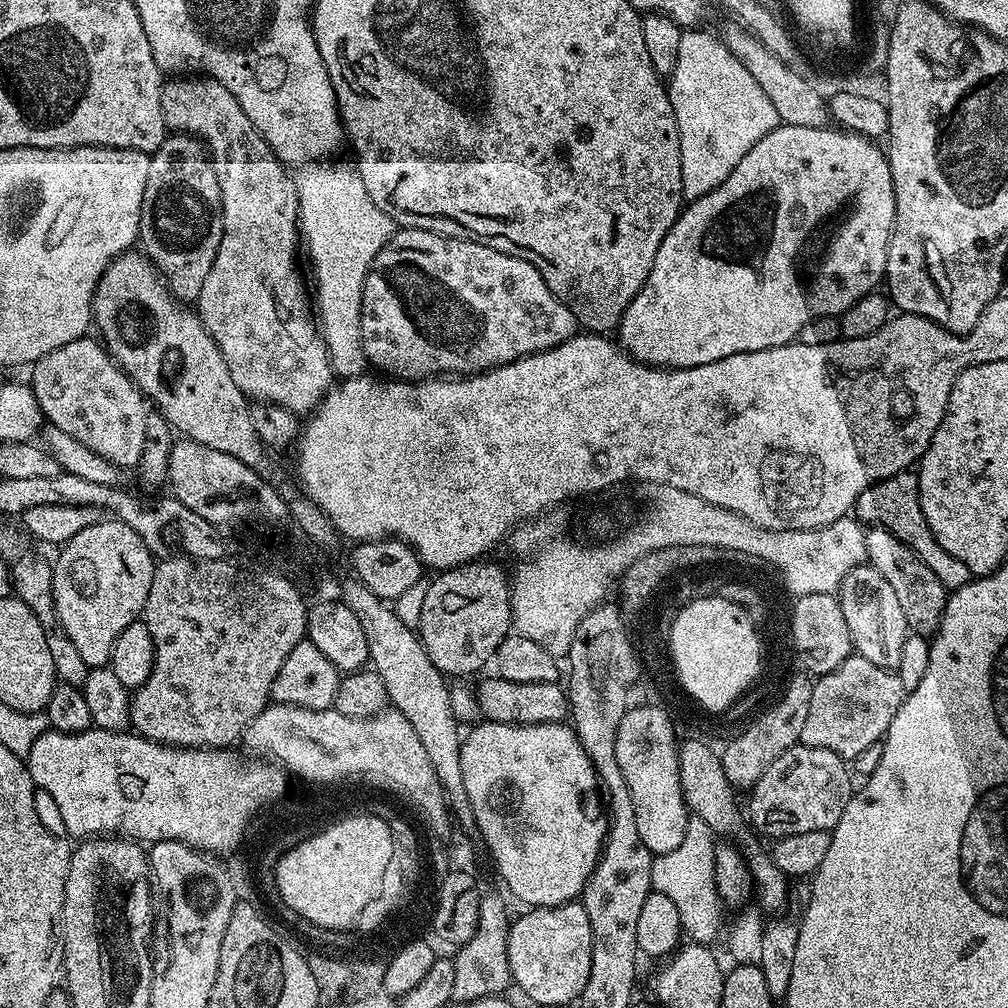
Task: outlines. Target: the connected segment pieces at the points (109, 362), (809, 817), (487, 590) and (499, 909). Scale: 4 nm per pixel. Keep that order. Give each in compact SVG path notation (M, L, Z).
M88 339L66 342L66 346L50 350L50 354L31 365L31 390L47 423L66 430L70 438L78 438L82 446L90 446L94 454L109 460L114 467L135 469L146 442L146 397L108 355L103 343Z
M799 743L786 750L750 789L748 816L761 837L806 834L806 830L828 832L836 827L842 810L846 810L850 802L854 791L851 779L849 765L838 754Z
M469 562L467 564L460 564L457 568L449 568L441 571L440 576L435 581L434 579L429 583L426 590L426 598L422 602L422 614L420 615L420 623L418 625L418 635L421 642L424 643L426 654L430 658L430 662L434 662L434 666L439 672L444 673L445 677L453 678L452 676L468 676L471 672L476 672L479 668L489 667L490 661L495 657L498 646L510 634L512 628L512 593L510 591L509 577L504 577L504 572L496 564L484 564L485 562Z
M485 891L478 906L478 926L470 942L459 945L454 953L454 994L457 1005L462 1002L474 1002L478 998L498 996L507 993L513 983L508 957L508 930L510 915L504 900L496 892Z

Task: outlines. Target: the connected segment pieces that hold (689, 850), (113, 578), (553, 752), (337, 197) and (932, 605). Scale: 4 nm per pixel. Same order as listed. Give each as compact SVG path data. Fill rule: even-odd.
M692 818L682 834L678 850L662 854L652 861L652 890L666 894L674 906L678 906L678 918L685 937L700 946L708 946L720 932L726 909L720 903L714 882L714 854L718 843L717 833L706 822Z
M101 518L98 523L86 526L86 530L74 534L74 538L63 545L61 552L64 553L54 560L52 585L62 630L66 630L67 637L70 642L74 642L78 655L84 659L89 670L103 668L112 659L118 634L122 634L126 626L141 619L146 598L150 594L150 582L156 572L154 557L146 550L142 538L138 538L138 534L130 530L130 526L115 518Z
M480 722L475 725L472 733L463 737L460 745L462 760L462 782L466 786L466 794L470 794L470 806L474 818L480 827L480 835L488 845L491 863L496 863L502 879L508 883L508 888L521 900L532 908L552 908L555 904L567 904L575 901L583 893L592 871L596 869L596 861L600 858L600 847L604 845L604 833L608 831L608 821L605 809L602 807L602 792L598 787L596 771L586 754L582 750L580 739L567 723L559 724L493 724Z
M317 162L303 169L301 176L295 177L298 206L300 207L300 235L303 247L308 247L308 256L312 259L312 268L316 271L316 296L314 292L314 308L320 311L318 327L324 334L328 347L328 355L332 357L332 370L337 377L351 378L363 376L366 372L366 361L360 337L360 307L364 293L364 279L372 269L377 254L384 249L392 236L394 225L392 220L378 206L374 206L374 198L366 194L366 186L362 182L359 171L351 167L343 168L332 162Z
M869 527L864 533L866 540L867 563L871 564L886 583L892 587L898 602L902 606L902 614L906 614L909 629L917 636L931 637L940 626L940 619L950 595L949 589L938 582L938 574L926 566L926 562L910 547L903 544L894 534L884 528Z

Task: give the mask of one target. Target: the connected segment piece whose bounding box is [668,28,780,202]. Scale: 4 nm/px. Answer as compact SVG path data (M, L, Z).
M695 28L682 32L675 67L668 78L669 96L678 122L680 153L682 154L682 190L685 201L691 202L714 190L726 178L730 170L746 158L746 154L758 141L766 138L780 124L780 118L770 98L754 80L754 76L734 58L731 51L718 37Z

